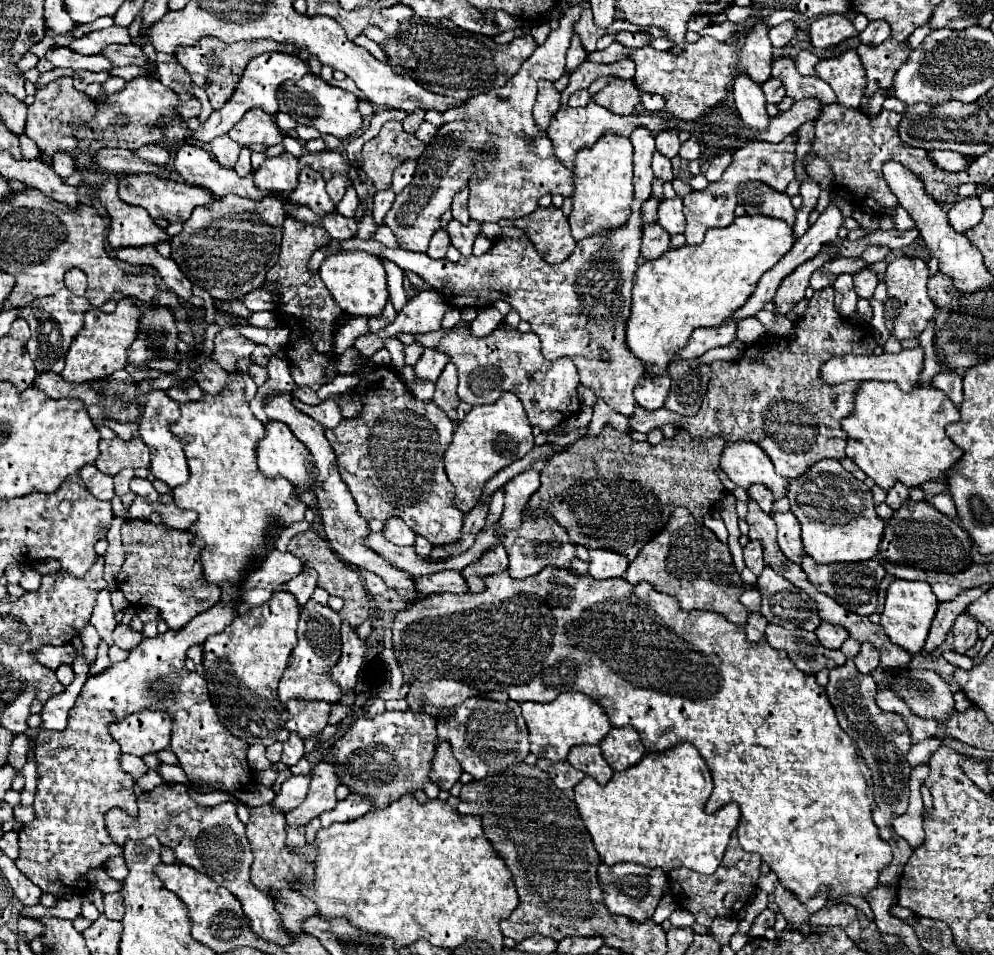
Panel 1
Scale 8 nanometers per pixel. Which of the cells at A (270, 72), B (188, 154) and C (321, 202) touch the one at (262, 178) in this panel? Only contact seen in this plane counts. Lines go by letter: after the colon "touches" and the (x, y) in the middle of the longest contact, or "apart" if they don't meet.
A: apart
B: touches (260, 187)
C: touches (297, 184)

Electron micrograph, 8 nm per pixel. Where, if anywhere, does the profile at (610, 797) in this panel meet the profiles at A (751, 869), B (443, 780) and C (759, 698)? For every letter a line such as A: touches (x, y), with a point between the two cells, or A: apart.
A: touches (704, 873)
B: apart
C: touches (711, 777)

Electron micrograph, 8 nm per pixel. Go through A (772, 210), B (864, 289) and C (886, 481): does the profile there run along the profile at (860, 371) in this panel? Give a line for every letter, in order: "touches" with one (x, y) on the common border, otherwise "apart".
A: apart
B: apart
C: touches (891, 381)

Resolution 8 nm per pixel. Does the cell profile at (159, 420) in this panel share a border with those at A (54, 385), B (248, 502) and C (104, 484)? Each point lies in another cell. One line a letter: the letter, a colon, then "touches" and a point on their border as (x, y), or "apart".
A: touches (141, 414)
B: touches (183, 448)
C: apart

